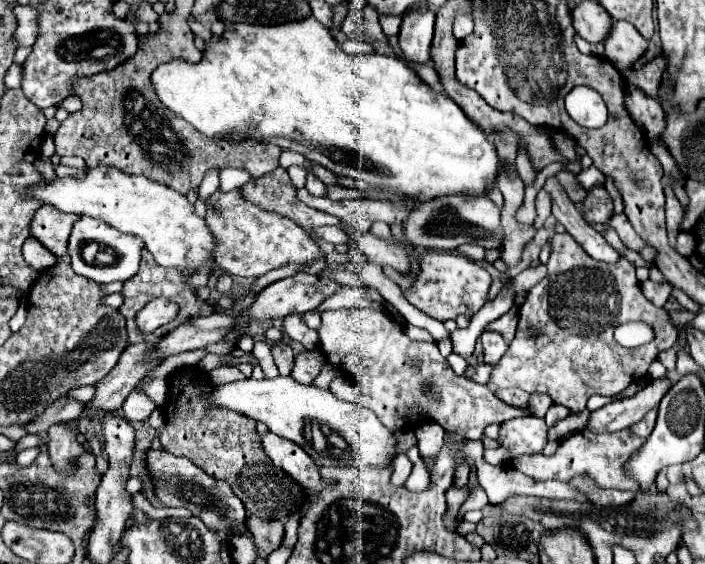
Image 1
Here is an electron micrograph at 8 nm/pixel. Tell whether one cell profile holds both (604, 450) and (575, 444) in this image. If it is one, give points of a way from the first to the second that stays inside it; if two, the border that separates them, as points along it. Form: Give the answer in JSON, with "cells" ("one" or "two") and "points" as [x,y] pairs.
{"cells":"one","points":[[590,445]]}

